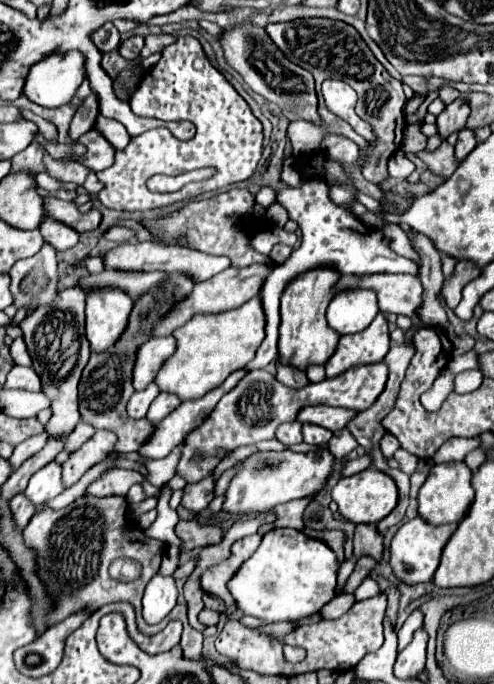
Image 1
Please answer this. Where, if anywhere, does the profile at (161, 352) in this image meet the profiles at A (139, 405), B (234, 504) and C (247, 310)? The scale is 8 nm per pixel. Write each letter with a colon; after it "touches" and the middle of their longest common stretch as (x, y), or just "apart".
A: touches (145, 387)
B: apart
C: touches (168, 358)

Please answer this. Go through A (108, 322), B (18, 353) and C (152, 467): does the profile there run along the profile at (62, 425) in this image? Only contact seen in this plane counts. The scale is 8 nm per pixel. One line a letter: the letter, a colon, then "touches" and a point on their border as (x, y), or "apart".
A: touches (84, 324)
B: touches (27, 351)
C: apart

